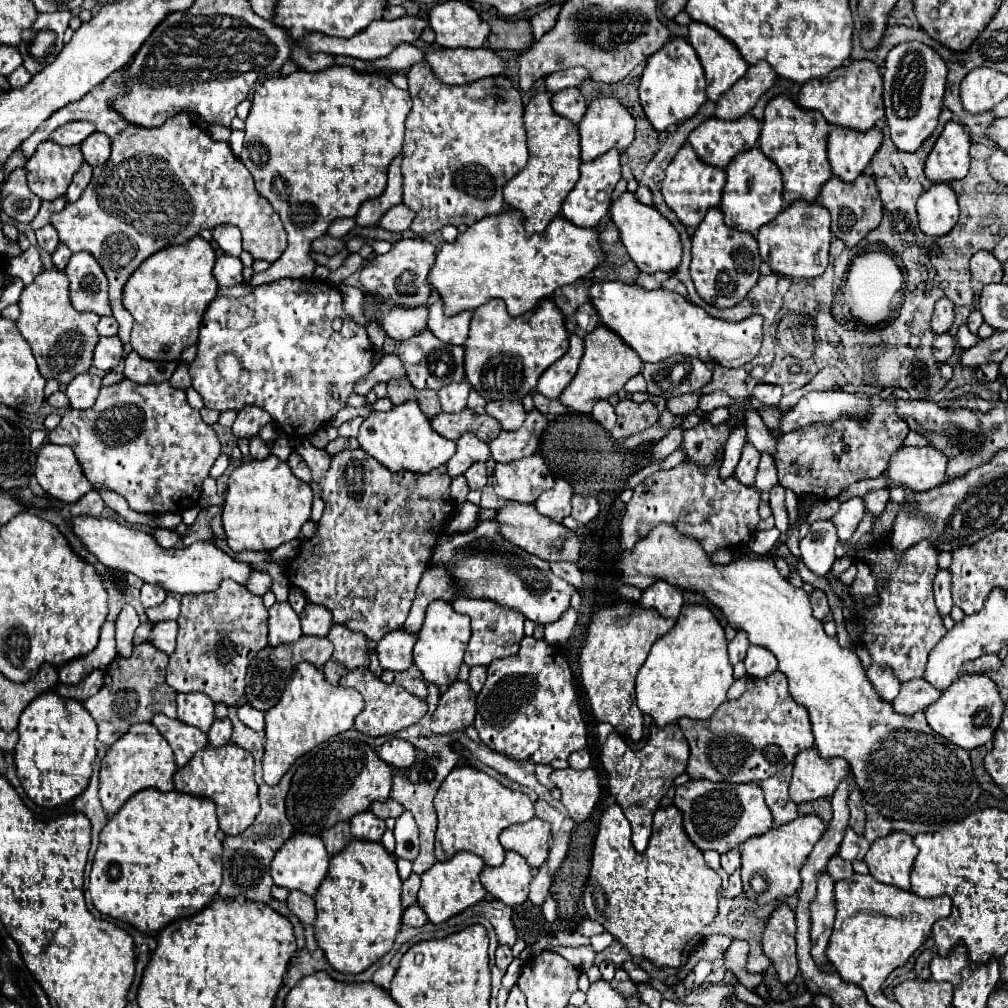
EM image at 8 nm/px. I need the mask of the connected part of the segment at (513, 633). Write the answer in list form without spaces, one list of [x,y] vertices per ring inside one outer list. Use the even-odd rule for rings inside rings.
[[[458,597],[452,603],[454,611],[462,611],[472,619],[472,637],[466,649],[466,657],[464,663],[474,667],[474,665],[490,665],[494,659],[500,657],[510,657],[518,651],[520,641],[524,637],[524,615],[508,609],[508,607],[500,607],[498,603],[492,603],[488,599],[466,599],[466,597]]]

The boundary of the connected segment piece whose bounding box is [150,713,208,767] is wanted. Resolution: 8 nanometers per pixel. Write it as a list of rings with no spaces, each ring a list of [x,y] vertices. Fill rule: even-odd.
[[[158,713],[158,715],[152,717],[150,723],[162,733],[164,739],[168,739],[168,743],[170,743],[170,747],[174,751],[178,767],[188,763],[196,751],[200,751],[200,749],[204,749],[208,745],[206,733],[198,731],[196,727],[184,725],[178,719],[170,719],[170,717]]]

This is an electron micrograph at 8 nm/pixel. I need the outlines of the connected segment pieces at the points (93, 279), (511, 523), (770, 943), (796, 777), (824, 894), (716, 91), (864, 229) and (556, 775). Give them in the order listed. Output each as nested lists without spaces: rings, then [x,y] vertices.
[[[74,253],[64,269],[70,279],[70,301],[76,311],[112,315],[108,303],[108,279],[90,253]]]
[[[508,501],[506,507],[498,509],[496,519],[502,527],[500,529],[502,537],[510,539],[514,545],[526,549],[528,553],[538,555],[540,559],[544,559],[548,563],[556,563],[556,561],[580,563],[580,535],[576,531],[564,527],[562,523],[556,523],[552,519],[546,519],[546,517],[538,515],[538,511],[532,505],[520,505],[520,503]]]
[[[782,903],[768,919],[766,931],[762,935],[764,953],[776,967],[778,979],[782,983],[792,983],[798,973],[796,961],[796,941],[794,941],[794,911]]]
[[[814,747],[800,751],[800,755],[794,759],[794,773],[788,789],[790,799],[794,803],[804,803],[832,797],[834,787],[838,787],[846,775],[850,775],[850,765],[846,759],[836,757],[824,761]]]
[[[828,871],[818,875],[818,887],[816,887],[816,897],[812,903],[812,957],[818,961],[818,967],[824,969],[828,959],[824,955],[824,949],[828,945],[828,939],[832,935],[832,925],[834,925],[834,879],[830,877]]]
[[[692,21],[688,31],[688,41],[696,49],[706,71],[706,95],[710,101],[716,101],[748,71],[748,63],[742,59],[734,43],[718,35],[712,27],[706,27],[706,23]]]
[[[832,175],[820,189],[820,203],[830,211],[832,215],[832,233],[836,239],[842,239],[848,247],[854,247],[858,241],[862,241],[872,229],[876,229],[882,221],[882,203],[878,197],[878,187],[874,183],[872,175],[858,175],[856,181],[846,183]]]
[[[554,769],[550,781],[562,791],[562,805],[568,809],[572,821],[586,821],[600,799],[598,773],[594,769]]]

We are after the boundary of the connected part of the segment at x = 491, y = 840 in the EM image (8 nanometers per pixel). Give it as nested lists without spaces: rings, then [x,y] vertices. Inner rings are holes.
[[[469,766],[456,767],[448,773],[434,797],[434,809],[438,813],[438,831],[434,845],[436,859],[448,861],[460,851],[470,851],[482,857],[490,867],[498,867],[504,861],[506,851],[498,841],[500,831],[508,825],[530,821],[534,817],[534,807],[528,795],[510,791],[490,775]]]

